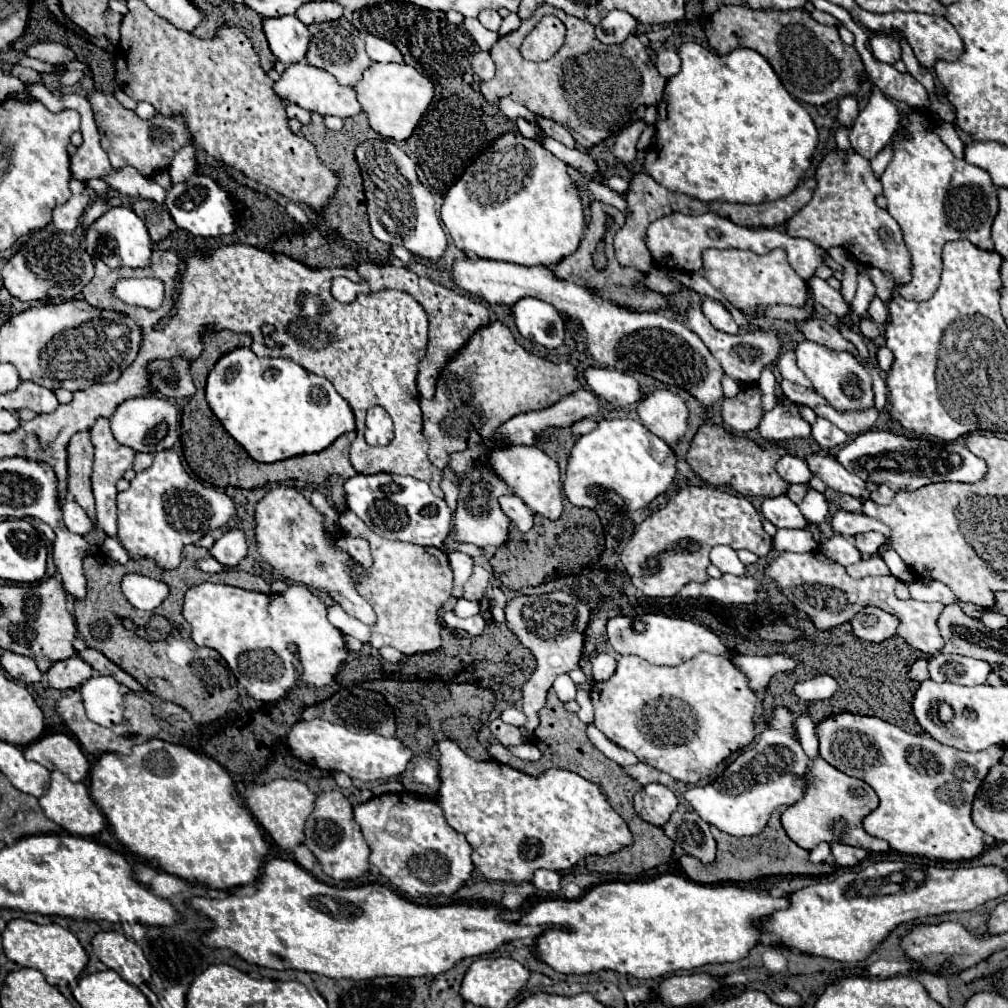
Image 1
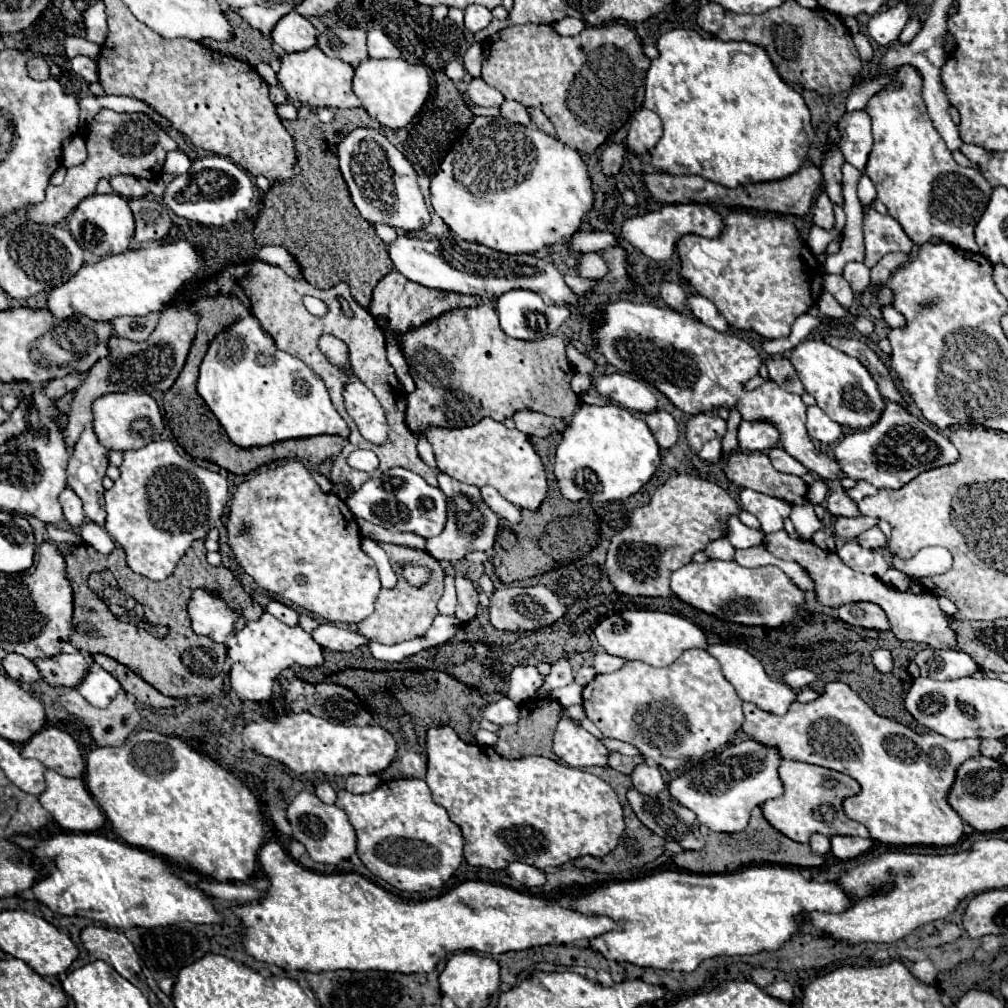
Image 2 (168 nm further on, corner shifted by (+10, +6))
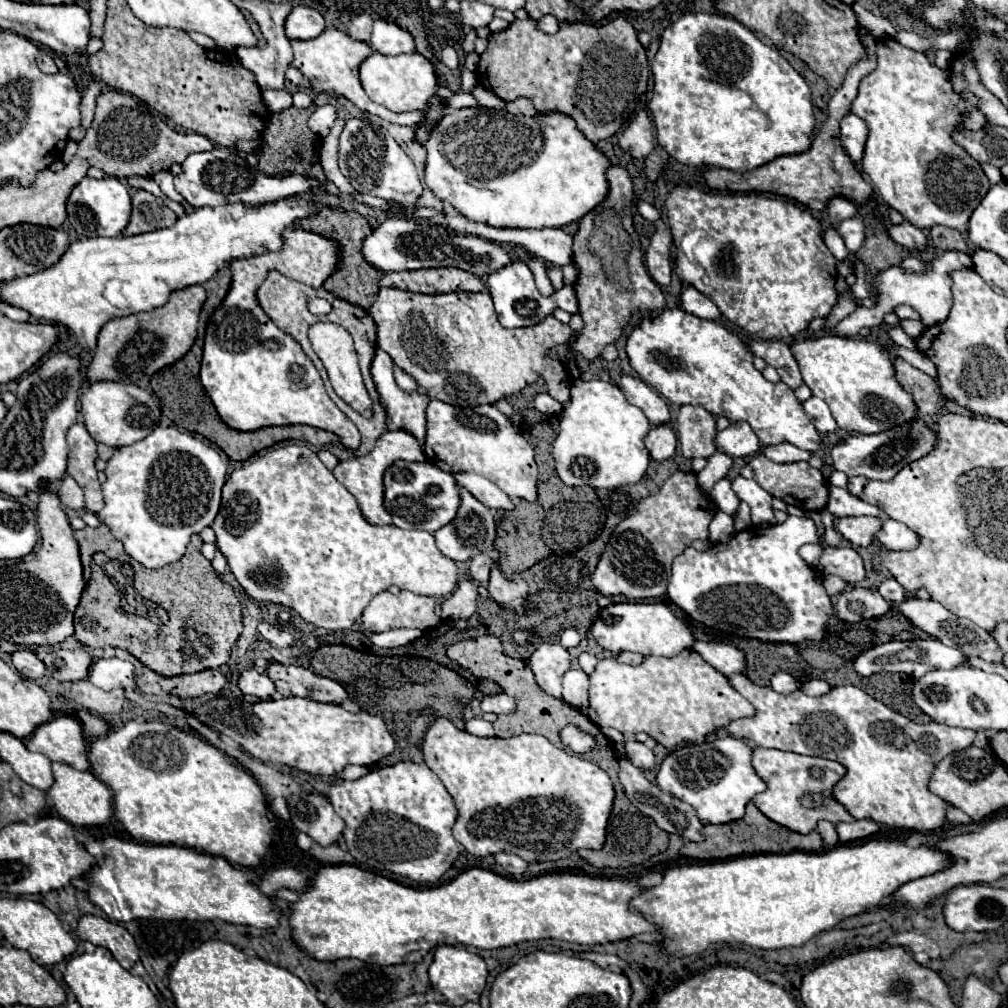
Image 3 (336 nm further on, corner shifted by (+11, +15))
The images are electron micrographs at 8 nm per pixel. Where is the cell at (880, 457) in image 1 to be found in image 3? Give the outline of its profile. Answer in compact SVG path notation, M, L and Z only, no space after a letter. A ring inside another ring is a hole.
M916 420L914 424L904 424L902 428L892 428L890 432L880 432L874 436L862 436L852 434L844 442L836 444L832 448L832 462L834 468L848 474L848 476L864 476L868 480L892 480L906 464L924 458L936 444L936 432L928 428L922 420ZM878 450L878 460L876 460Z

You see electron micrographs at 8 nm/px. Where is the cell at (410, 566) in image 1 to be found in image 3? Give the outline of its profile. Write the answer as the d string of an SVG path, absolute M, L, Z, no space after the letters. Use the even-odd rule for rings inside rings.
M402 590L400 596L382 592L370 600L362 612L362 628L368 632L386 632L394 628L432 628L440 622L434 612L434 598Z

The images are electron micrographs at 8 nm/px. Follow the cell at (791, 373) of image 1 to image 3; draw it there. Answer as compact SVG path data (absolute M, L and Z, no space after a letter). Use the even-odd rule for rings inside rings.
M676 186L666 198L668 224L676 246L676 274L708 296L724 318L762 340L788 338L806 330L812 318L826 316L838 300L838 260L824 244L820 222L806 206L762 194L720 194Z

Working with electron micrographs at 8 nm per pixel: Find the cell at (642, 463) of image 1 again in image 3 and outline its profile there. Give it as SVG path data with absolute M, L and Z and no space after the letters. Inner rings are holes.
M574 380L570 386L570 400L560 414L560 434L552 444L560 480L570 486L608 490L636 484L650 464L644 446L648 430L650 422L644 412L632 406L616 384L604 380Z

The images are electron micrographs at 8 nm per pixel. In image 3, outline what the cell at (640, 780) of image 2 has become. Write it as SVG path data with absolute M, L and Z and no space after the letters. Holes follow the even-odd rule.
M628 738L628 740L624 742L624 748L626 748L626 756L628 756L638 768L642 768L642 770L654 768L654 752L652 752L646 744L642 744L642 742L634 740L634 738Z

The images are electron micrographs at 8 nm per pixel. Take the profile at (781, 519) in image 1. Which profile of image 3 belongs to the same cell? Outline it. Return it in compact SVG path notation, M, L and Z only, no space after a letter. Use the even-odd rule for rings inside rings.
M736 476L732 480L732 490L740 500L744 500L752 508L752 522L754 526L770 526L776 524L772 514L772 496L760 488L754 480Z

